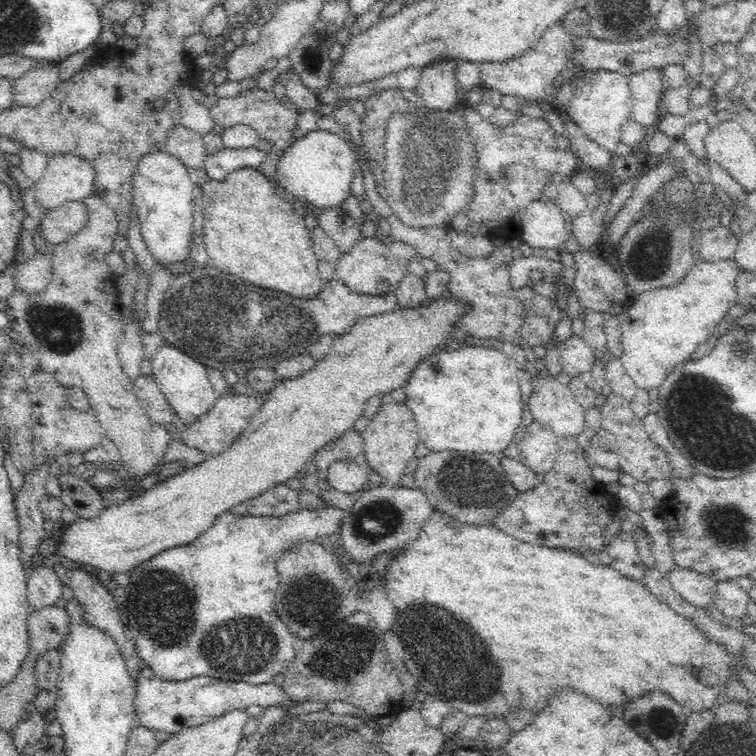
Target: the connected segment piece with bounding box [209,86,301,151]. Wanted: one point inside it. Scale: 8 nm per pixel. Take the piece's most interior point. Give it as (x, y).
(274, 120)

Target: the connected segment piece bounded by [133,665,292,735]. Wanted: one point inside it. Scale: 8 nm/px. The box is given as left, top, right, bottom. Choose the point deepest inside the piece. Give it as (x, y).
(169, 705)

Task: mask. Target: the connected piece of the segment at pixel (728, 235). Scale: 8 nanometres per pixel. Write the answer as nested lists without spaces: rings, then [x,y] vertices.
[[[709,226],[701,231],[702,242],[698,249],[701,261],[718,261],[728,259],[735,261],[735,250],[738,238],[729,226]]]

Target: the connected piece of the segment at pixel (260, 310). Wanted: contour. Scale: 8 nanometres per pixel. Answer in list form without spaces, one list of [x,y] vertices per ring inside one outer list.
[[[211,265],[195,267],[190,274],[173,276],[170,286],[164,295],[160,306],[158,333],[178,350],[190,355],[200,363],[210,368],[224,371],[232,369],[236,372],[244,368],[256,368],[266,360],[266,366],[274,366],[278,361],[308,351],[309,345],[320,337],[338,336],[347,332],[354,322],[360,318],[396,309],[398,302],[394,292],[386,295],[366,295],[355,292],[341,281],[332,280],[325,283],[320,295],[312,300],[300,300],[294,296],[283,295],[280,292],[268,292],[266,288],[258,288],[252,284],[244,284],[232,274],[222,274],[218,268]]]

